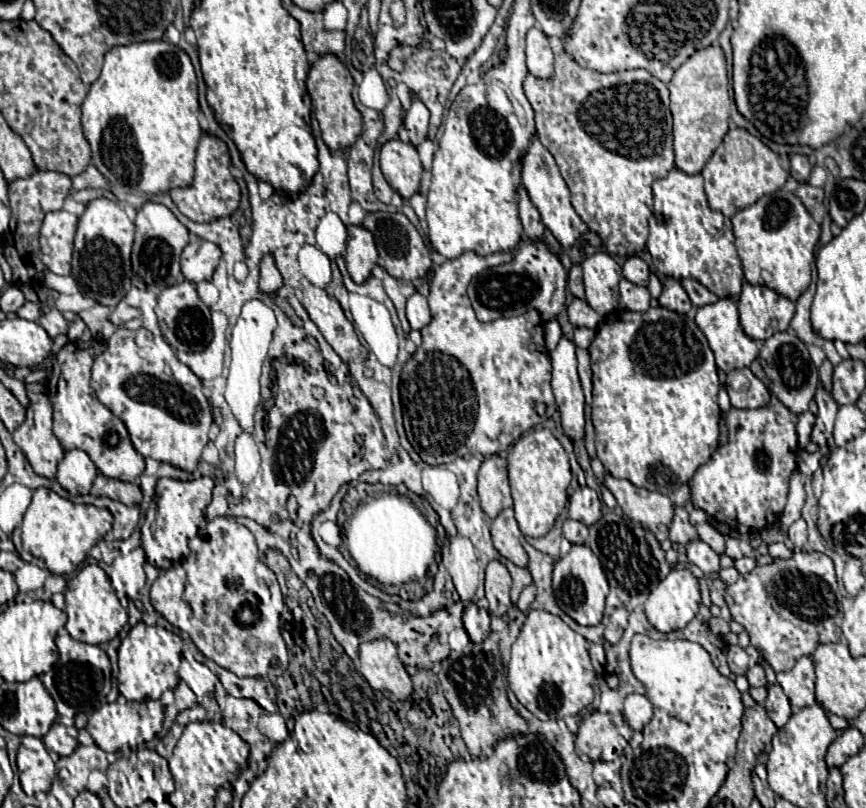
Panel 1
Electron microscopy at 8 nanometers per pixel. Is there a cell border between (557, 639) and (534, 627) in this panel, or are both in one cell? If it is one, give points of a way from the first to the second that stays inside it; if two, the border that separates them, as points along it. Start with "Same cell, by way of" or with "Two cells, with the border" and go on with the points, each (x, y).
Same cell, by way of (534, 626)

